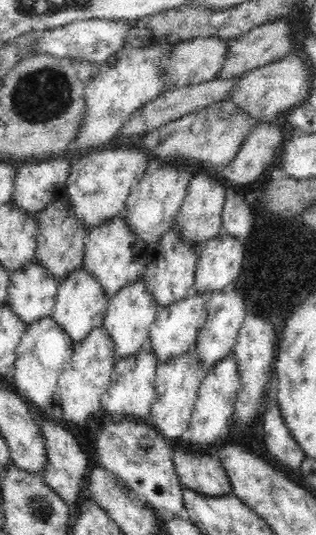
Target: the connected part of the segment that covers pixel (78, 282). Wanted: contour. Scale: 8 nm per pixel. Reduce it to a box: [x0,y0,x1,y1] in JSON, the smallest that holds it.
[52,267,108,345]

